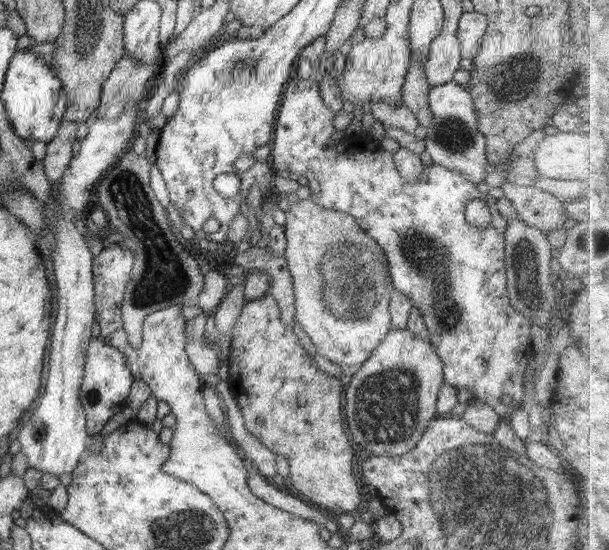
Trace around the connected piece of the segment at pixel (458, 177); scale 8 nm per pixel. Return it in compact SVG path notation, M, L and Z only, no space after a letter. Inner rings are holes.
M294 77L289 79L285 89L281 96L281 102L276 114L276 121L274 126L274 138L272 138L272 152L271 160L274 170L288 170L294 172L299 176L305 176L308 178L308 186L310 186L310 200L319 204L324 209L337 210L353 216L356 222L360 225L360 228L373 238L378 246L382 247L385 252L387 265L389 266L389 274L393 284L393 289L399 290L402 294L406 295L406 298L418 308L424 319L425 327L429 335L427 340L433 344L436 354L440 357L443 364L443 379L446 384L456 387L457 389L469 388L473 393L473 399L484 401L487 405L493 406L493 409L502 417L506 412L509 412L510 407L518 406L524 398L524 386L523 386L523 374L526 372L528 366L528 360L534 356L535 352L532 347L532 336L530 335L530 328L532 328L533 321L527 316L524 316L520 311L516 310L511 304L509 296L507 295L507 275L505 268L505 230L509 219L500 214L497 207L497 200L488 193L481 192L473 182L466 180L464 175L448 170L439 164L432 163L426 165L420 173L419 179L415 183L409 183L398 172L395 162L393 161L393 154L390 151L385 150L376 140L365 138L364 142L367 143L367 147L361 148L361 150L348 150L352 146L348 146L347 143L338 143L330 146L330 138L334 134L334 112L330 110L330 107L323 101L322 95L319 91L319 82L315 80L302 80L301 78ZM474 199L483 200L490 208L492 220L491 224L487 228L475 228L466 222L465 208L467 202Z

